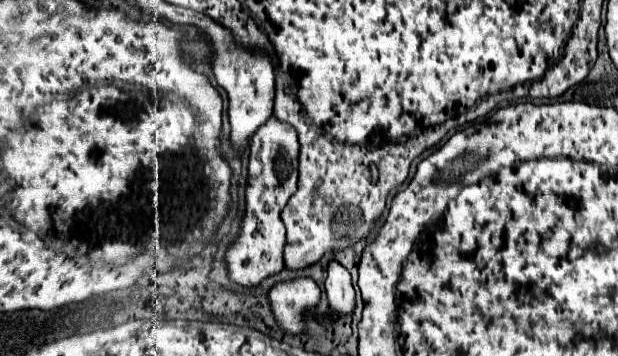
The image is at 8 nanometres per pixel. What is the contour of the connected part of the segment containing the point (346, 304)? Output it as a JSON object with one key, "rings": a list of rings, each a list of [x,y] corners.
{"rings":[[[330,257],[330,263],[328,263],[326,295],[328,295],[330,307],[336,313],[354,311],[354,287],[352,287],[350,271],[346,267],[342,267],[334,257]]]}

